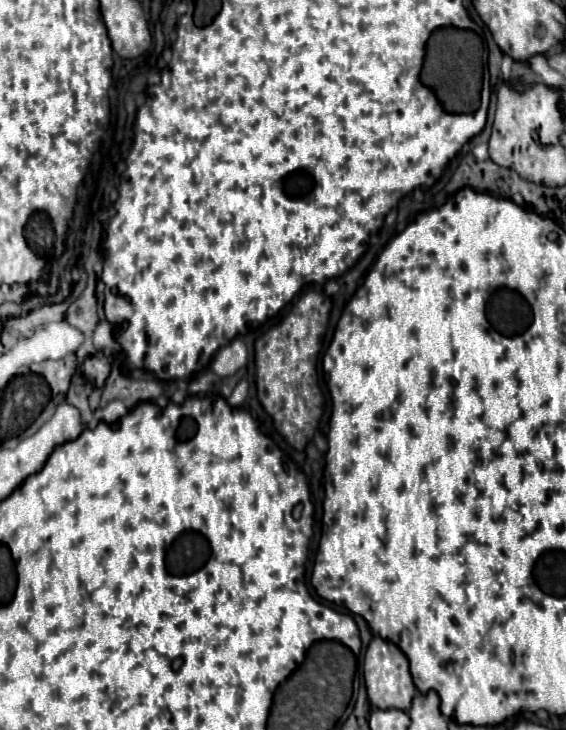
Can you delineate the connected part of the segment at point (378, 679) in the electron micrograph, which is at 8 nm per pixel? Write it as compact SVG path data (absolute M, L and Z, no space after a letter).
M374 636L368 644L366 656L364 656L364 682L368 690L368 700L376 708L398 708L398 710L408 710L412 696L416 694L416 686L410 676L408 660L402 654L402 650L390 642L386 642L380 636Z

